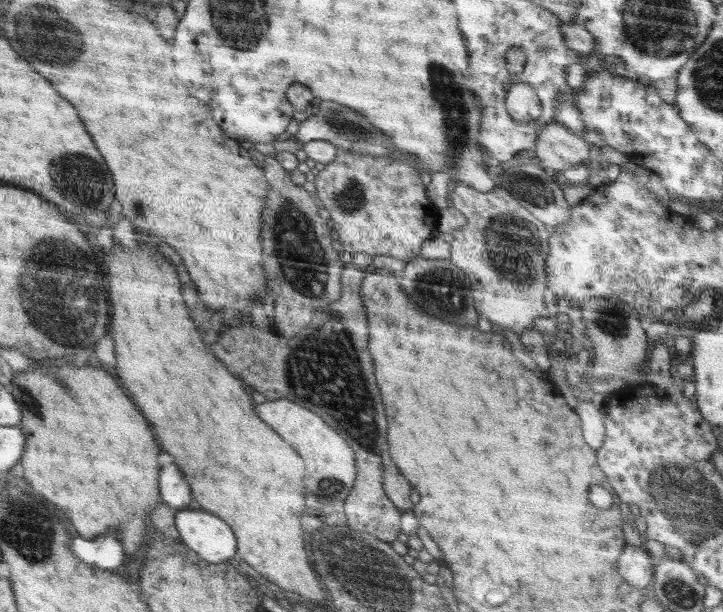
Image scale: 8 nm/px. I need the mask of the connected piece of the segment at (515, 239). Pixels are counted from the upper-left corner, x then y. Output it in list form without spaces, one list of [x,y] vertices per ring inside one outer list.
[[[458,183],[450,198],[452,206],[457,208],[467,221],[464,226],[452,232],[454,238],[450,242],[449,258],[474,280],[471,291],[476,310],[490,322],[502,328],[510,328],[519,334],[532,327],[536,318],[554,318],[558,313],[558,298],[547,292],[545,278],[545,262],[549,253],[548,239],[551,236],[548,226],[522,208],[501,186],[496,185],[494,190],[480,192],[464,183]]]

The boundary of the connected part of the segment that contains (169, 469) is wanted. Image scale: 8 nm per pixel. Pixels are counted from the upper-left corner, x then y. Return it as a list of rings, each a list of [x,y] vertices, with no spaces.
[[[170,464],[160,470],[160,498],[162,504],[172,508],[184,508],[190,504],[190,486],[184,482],[182,472]]]

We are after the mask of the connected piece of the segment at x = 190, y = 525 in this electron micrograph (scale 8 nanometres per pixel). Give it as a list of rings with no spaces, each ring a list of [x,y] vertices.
[[[204,510],[175,513],[174,526],[186,546],[206,562],[222,562],[236,554],[236,538],[228,524]]]

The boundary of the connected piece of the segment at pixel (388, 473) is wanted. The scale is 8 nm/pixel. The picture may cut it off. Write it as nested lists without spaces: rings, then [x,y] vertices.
[[[384,452],[381,457],[383,462],[383,489],[386,497],[402,512],[412,510],[414,504],[410,501],[411,484],[391,460],[388,452]]]

